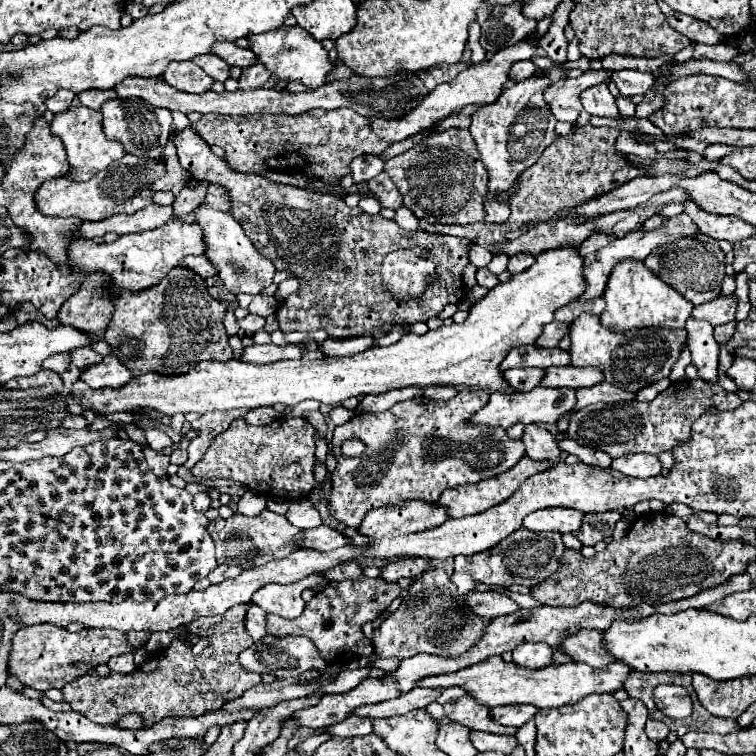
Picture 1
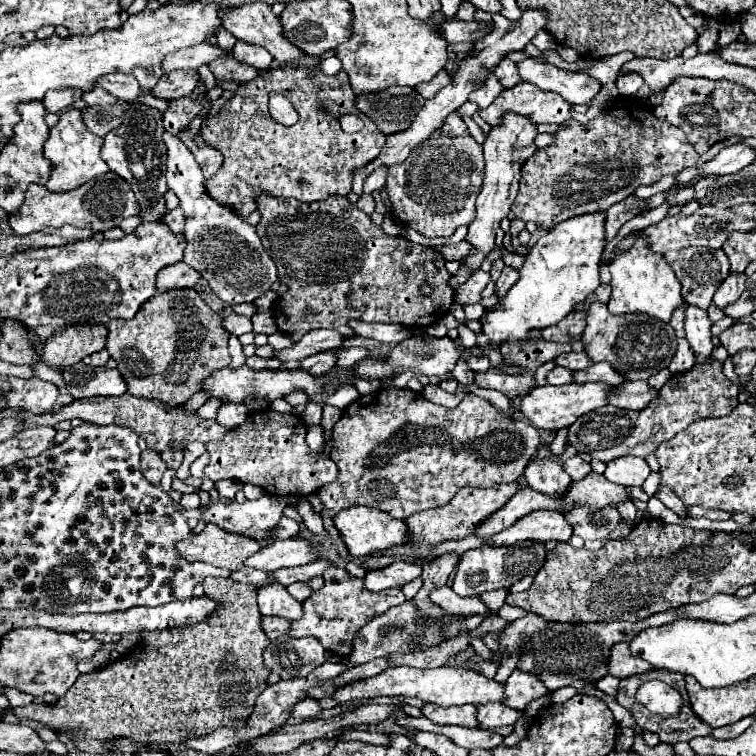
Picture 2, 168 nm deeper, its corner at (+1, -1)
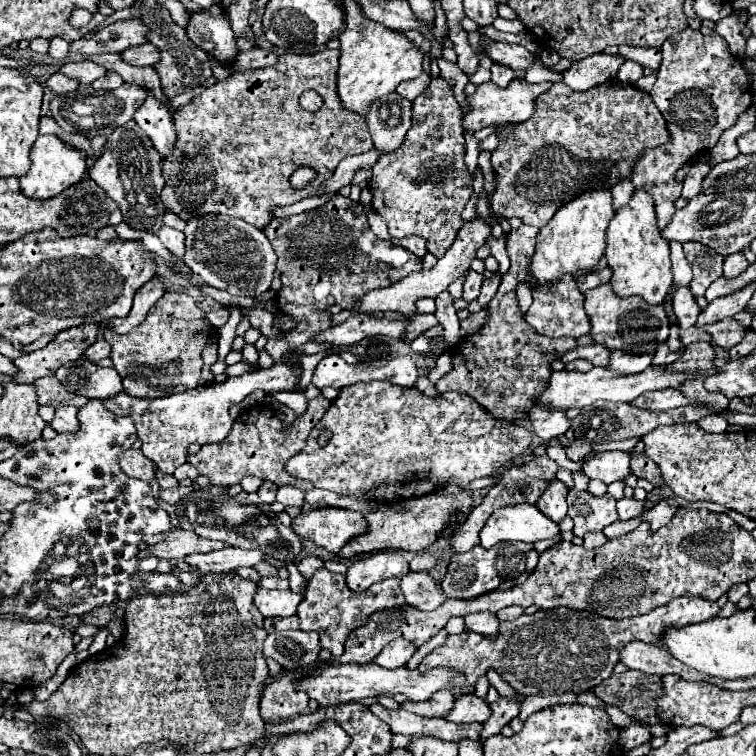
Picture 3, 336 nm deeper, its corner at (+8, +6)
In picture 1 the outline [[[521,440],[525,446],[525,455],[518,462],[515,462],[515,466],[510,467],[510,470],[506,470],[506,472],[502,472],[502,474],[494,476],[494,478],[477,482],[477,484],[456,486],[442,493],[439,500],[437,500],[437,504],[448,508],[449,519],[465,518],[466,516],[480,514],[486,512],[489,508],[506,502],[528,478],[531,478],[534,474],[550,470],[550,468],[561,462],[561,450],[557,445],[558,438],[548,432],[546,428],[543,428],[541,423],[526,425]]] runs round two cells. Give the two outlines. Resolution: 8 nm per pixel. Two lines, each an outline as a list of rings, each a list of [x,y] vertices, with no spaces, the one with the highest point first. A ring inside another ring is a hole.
[[[541,423],[526,425],[521,440],[525,446],[525,456],[539,461],[550,461],[555,465],[561,462],[558,438],[543,428]]]
[[[524,455],[518,462],[515,462],[514,467],[510,467],[510,470],[506,470],[506,472],[494,476],[494,478],[482,480],[481,482],[477,482],[477,484],[467,484],[447,489],[442,493],[439,500],[437,500],[437,504],[448,508],[449,519],[465,518],[466,516],[480,514],[486,512],[489,508],[506,502],[528,478],[531,478],[534,474],[550,470],[553,466],[555,466],[553,462],[539,461]]]

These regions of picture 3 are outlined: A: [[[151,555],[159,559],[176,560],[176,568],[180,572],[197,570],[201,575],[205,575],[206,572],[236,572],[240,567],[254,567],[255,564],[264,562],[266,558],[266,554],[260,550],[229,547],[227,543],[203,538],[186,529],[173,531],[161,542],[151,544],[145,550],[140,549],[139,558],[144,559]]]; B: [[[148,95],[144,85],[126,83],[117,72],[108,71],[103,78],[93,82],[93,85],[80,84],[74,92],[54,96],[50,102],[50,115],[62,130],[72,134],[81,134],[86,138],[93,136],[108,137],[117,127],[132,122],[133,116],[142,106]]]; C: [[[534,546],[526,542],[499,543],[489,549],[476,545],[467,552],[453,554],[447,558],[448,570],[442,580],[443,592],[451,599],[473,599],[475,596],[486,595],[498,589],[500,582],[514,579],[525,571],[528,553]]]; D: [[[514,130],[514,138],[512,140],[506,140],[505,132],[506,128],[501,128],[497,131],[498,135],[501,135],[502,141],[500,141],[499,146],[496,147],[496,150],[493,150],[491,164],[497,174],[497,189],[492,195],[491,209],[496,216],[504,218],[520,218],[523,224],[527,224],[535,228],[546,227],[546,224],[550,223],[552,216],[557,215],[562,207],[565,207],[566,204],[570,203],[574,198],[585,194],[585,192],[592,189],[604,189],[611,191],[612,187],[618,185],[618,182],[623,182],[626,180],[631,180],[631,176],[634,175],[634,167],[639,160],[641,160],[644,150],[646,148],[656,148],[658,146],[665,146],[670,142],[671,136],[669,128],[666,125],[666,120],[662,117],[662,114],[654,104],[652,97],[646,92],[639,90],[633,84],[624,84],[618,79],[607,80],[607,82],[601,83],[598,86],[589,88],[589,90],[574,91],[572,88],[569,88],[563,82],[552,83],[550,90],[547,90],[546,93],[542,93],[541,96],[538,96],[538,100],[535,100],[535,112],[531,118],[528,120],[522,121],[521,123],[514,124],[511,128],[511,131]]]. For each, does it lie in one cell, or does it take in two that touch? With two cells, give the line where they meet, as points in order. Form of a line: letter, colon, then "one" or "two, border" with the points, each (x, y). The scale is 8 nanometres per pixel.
A: two, border (228, 547), (225, 546), (207, 553), (197, 552), (190, 554), (185, 559), (189, 570)
B: two, border (124, 83), (113, 89), (94, 88), (93, 85)
C: one
D: one

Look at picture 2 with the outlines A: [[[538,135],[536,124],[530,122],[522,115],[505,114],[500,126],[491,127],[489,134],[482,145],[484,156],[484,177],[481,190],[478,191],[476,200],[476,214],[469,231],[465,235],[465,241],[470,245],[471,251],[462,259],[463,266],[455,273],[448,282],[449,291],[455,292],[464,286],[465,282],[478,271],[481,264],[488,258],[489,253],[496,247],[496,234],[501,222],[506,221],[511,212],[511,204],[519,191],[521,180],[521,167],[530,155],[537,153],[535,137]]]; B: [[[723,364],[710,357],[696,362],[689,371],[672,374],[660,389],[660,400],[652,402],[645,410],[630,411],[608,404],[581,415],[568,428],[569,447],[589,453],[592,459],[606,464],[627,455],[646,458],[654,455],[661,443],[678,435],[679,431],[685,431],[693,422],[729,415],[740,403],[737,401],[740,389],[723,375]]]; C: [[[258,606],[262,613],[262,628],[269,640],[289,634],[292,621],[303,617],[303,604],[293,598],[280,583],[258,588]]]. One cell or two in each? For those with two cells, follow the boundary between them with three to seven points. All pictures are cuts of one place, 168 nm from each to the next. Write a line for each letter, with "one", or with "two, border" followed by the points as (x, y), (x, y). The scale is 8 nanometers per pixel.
A: one
B: one
C: two, border (262, 616), (273, 615), (275, 617), (283, 617), (290, 622)

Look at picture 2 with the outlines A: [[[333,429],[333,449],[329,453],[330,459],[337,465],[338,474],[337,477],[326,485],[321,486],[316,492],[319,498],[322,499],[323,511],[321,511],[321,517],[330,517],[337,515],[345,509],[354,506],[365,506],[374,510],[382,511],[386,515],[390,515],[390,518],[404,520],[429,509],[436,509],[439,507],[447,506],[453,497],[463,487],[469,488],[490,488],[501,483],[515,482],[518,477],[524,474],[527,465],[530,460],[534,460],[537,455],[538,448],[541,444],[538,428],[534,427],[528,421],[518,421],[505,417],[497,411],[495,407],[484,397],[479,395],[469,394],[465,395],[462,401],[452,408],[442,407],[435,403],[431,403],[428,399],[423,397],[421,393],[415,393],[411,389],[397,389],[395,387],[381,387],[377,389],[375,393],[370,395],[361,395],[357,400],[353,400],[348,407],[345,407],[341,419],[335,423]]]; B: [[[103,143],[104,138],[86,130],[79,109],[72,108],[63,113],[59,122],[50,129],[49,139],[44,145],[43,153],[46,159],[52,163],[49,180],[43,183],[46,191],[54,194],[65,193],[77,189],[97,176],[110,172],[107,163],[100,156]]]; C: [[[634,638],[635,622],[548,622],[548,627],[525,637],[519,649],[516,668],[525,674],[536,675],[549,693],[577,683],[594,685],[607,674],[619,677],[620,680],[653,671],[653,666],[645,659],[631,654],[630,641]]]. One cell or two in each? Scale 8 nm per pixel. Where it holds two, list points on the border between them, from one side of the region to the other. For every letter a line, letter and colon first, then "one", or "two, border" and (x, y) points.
A: one
B: one
C: two, border (629, 642), (618, 642), (610, 650), (607, 664), (609, 673)

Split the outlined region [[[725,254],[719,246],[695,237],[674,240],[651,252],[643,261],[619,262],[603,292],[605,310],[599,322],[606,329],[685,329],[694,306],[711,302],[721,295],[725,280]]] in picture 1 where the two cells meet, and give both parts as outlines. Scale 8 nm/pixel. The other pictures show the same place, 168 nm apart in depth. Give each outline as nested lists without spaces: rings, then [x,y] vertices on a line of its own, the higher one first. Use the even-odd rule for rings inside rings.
[[[685,237],[674,240],[651,252],[643,260],[646,268],[650,269],[665,285],[677,290],[678,294],[699,306],[711,302],[721,295],[723,280],[725,280],[725,254],[719,246],[704,243],[695,237]]]
[[[629,259],[614,266],[607,280],[603,298],[606,307],[602,314],[599,315],[599,322],[602,327],[615,329],[615,331],[628,331],[629,329],[685,329],[687,320],[691,318],[691,312],[694,309],[692,302],[683,298],[671,286],[665,285],[665,282],[662,282],[650,269],[646,268],[643,261]]]

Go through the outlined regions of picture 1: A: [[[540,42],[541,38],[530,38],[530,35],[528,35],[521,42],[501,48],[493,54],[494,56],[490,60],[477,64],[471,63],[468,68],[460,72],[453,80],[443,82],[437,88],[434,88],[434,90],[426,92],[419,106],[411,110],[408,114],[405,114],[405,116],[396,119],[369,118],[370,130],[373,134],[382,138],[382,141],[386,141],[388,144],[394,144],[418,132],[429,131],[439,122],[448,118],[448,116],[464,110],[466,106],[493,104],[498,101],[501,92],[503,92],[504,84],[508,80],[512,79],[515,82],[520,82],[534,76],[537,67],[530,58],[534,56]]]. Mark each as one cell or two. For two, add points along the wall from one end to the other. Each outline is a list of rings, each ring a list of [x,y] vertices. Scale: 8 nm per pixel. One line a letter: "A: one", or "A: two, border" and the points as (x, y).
A: two, border (529, 60), (516, 61), (508, 72), (510, 79)

